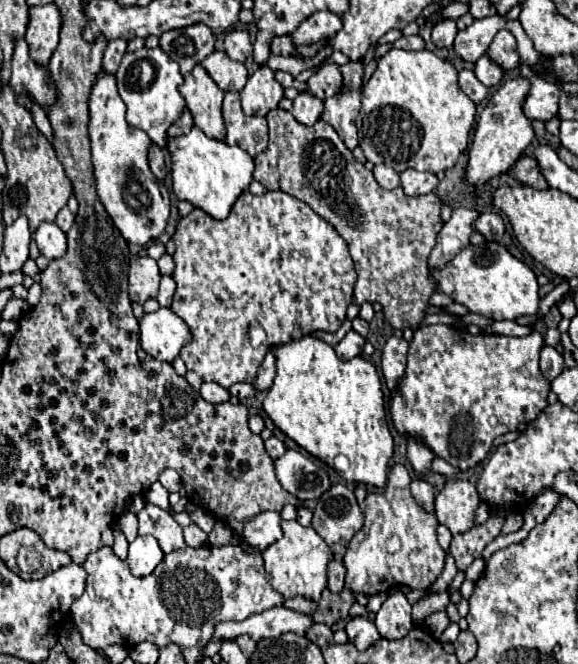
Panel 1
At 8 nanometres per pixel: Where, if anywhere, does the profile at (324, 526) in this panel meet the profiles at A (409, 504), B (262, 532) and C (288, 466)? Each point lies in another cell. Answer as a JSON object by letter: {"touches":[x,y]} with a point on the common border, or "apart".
{"A":{"touches":[358,530]},"B":"apart","C":{"touches":[325,491]}}

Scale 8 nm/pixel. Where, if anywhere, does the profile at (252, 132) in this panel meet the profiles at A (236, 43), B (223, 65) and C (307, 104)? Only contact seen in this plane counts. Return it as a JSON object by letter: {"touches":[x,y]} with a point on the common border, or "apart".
{"A":"apart","B":{"touches":[231,90]},"C":"apart"}

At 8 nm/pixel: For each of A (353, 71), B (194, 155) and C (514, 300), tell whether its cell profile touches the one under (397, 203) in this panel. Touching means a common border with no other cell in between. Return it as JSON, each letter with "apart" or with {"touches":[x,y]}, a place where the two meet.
{"A":{"touches":[346,146]},"B":{"touches":[253,169]},"C":{"touches":[433,279]}}

